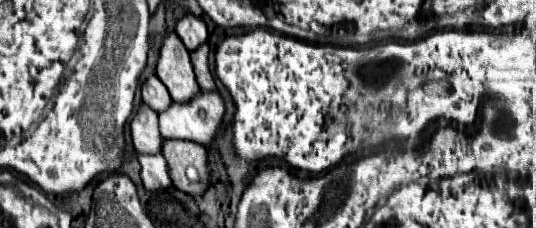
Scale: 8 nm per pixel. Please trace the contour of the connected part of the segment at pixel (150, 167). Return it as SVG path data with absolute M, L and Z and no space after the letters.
M162 153L158 155L138 155L140 161L140 177L142 183L148 191L158 191L158 189L168 189L172 185L166 161Z

